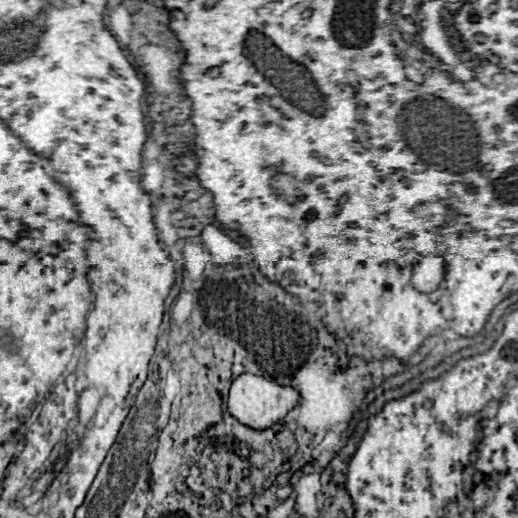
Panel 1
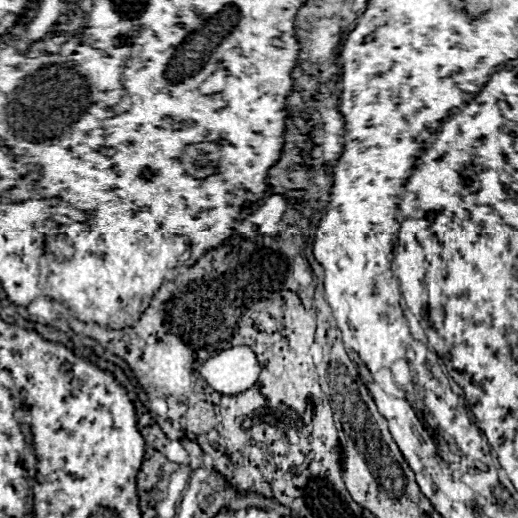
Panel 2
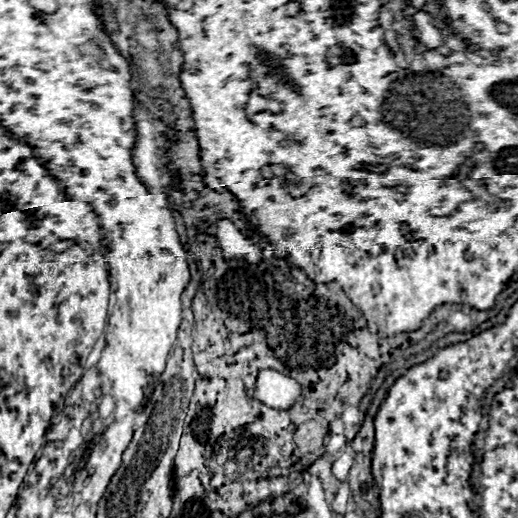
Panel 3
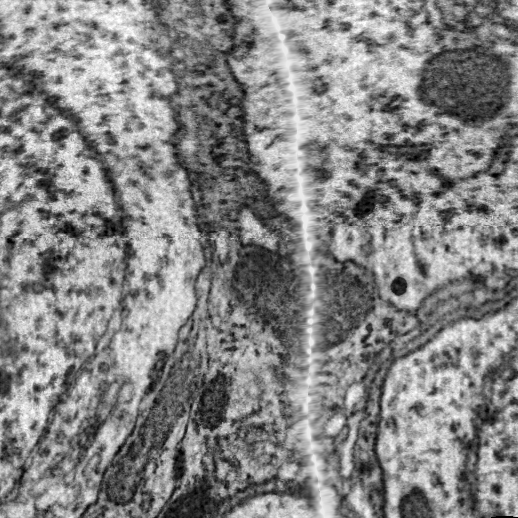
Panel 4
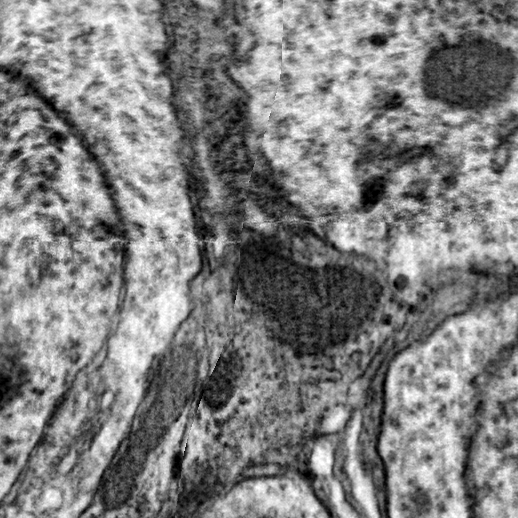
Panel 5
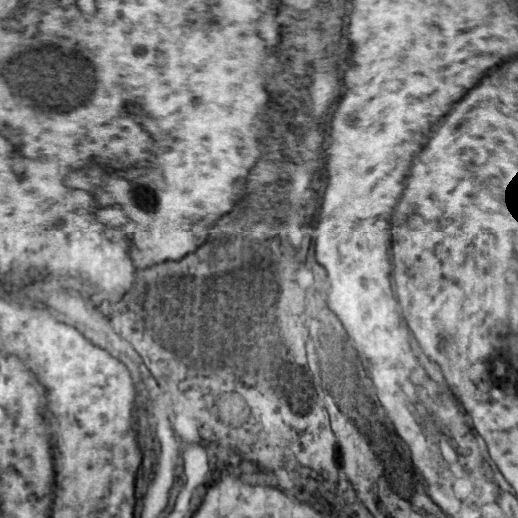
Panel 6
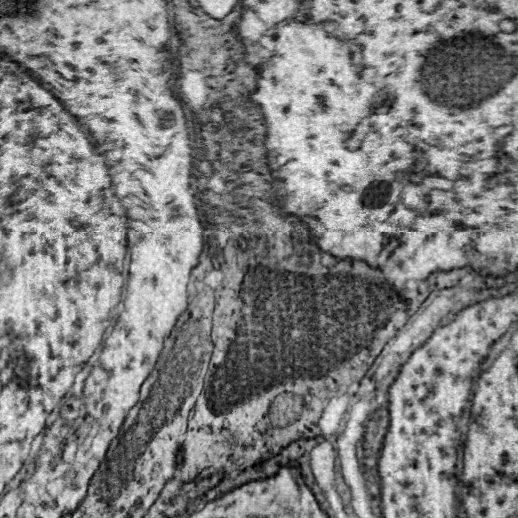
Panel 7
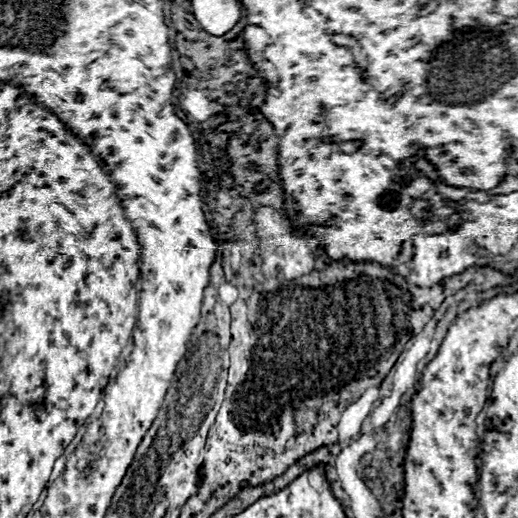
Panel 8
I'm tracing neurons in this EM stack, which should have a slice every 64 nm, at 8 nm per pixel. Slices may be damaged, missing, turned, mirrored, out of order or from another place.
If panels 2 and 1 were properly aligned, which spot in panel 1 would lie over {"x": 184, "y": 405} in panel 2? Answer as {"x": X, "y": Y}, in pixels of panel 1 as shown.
{"x": 306, "y": 433}

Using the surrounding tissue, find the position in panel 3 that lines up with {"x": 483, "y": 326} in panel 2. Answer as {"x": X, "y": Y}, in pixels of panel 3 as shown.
{"x": 23, "y": 358}

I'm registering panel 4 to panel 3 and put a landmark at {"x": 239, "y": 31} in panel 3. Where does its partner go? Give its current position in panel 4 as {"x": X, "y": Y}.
{"x": 281, "y": 3}

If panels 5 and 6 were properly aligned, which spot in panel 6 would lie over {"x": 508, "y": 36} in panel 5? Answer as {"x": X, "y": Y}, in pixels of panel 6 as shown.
{"x": 11, "y": 46}

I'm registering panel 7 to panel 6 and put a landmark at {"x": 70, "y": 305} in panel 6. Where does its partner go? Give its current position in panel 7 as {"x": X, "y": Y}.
{"x": 447, "y": 305}

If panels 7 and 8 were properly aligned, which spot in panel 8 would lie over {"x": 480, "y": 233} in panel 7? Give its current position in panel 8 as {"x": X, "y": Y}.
{"x": 491, "y": 236}

